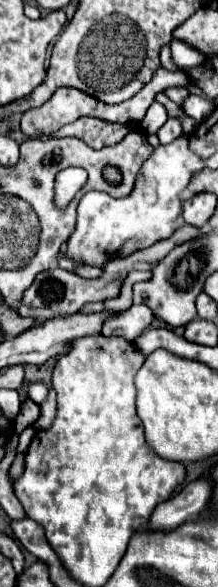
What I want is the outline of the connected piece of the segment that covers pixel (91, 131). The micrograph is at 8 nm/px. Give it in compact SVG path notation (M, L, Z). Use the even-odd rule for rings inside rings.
M81 117L75 123L63 125L59 131L51 133L49 137L77 137L83 139L93 149L103 149L107 145L119 143L131 129L121 123L107 123L95 117Z

